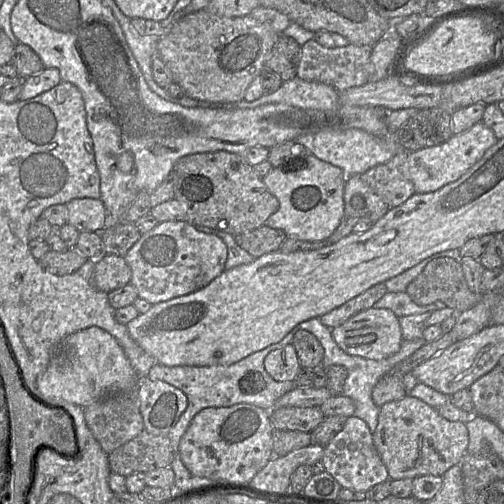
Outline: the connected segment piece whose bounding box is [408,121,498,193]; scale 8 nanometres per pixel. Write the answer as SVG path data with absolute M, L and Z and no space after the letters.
M482 121L467 131L452 135L446 142L409 152L408 170L416 193L434 192L443 186L458 180L485 152L497 143L494 132Z

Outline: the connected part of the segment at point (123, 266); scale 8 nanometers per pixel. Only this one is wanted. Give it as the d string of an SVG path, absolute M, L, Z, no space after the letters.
M102 254L98 258L88 258L88 259L96 259L95 260L95 268L92 276L92 284L99 290L102 290L106 293L109 293L113 290L116 290L118 288L121 288L131 281L132 272L131 268L125 261L124 257L114 254Z

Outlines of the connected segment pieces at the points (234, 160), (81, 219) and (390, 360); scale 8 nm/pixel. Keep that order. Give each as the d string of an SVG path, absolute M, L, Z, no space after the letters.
M228 151L202 152L184 156L174 165L174 198L182 205L192 225L206 226L233 236L266 224L279 202L241 154Z
M76 198L66 204L67 224L79 232L100 232L105 227L106 209L100 198Z
M311 318L309 320L299 323L296 327L294 327L281 340L282 341L281 348L286 346L287 344L291 344L293 342L294 334L301 329L313 333L317 337L321 345L323 346L324 357L322 361L322 367L324 369L328 368L331 365L341 365L346 368L347 377L343 384L343 390L341 395L347 396L353 400L355 404L355 411L353 416L365 421L371 433L373 433L378 423L378 413L379 413L379 407L374 403L371 396L374 386L384 375L393 371L393 369L399 363L401 363L403 360L408 358L410 355L412 355L415 351L421 348L426 342L423 340L423 338L411 341L403 341L399 350L395 354L387 358L379 360L366 359L363 357L352 356L345 353L334 341L331 329L325 326L324 324L322 324L319 318Z

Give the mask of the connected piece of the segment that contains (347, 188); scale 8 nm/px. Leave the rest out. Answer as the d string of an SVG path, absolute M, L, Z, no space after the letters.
M362 175L347 176L344 186L344 214L335 232L328 238L334 244L353 233L354 226L362 219L378 221L388 211L387 203L369 186Z

